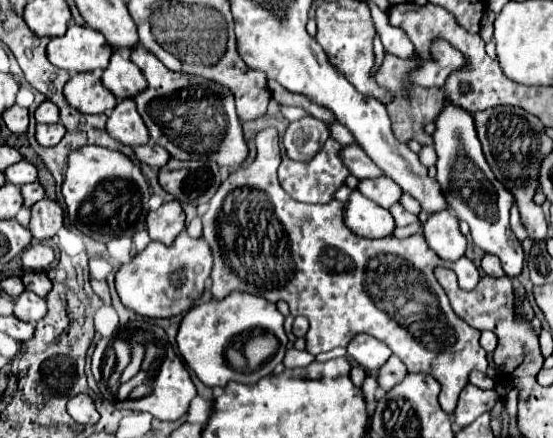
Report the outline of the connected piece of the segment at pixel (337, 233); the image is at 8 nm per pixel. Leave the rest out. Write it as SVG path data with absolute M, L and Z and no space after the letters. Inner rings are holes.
M266 128L256 136L256 160L252 164L234 170L218 188L210 200L208 212L202 216L204 240L208 242L214 258L212 268L212 294L222 300L230 292L248 292L262 296L270 302L286 300L294 316L306 316L310 328L306 332L306 350L310 354L328 352L336 346L348 346L356 334L370 334L382 340L408 368L408 372L432 374L440 384L440 406L446 414L454 414L458 394L468 384L472 370L486 370L488 360L484 348L478 344L480 332L460 320L434 278L436 266L446 268L476 268L466 256L456 262L446 262L438 258L434 250L428 248L422 234L412 234L410 238L398 240L394 236L382 240L368 240L352 234L344 226L344 204L334 200L330 204L302 204L292 200L280 186L276 170L280 164L278 132ZM398 280L412 280L410 290L398 286Z

